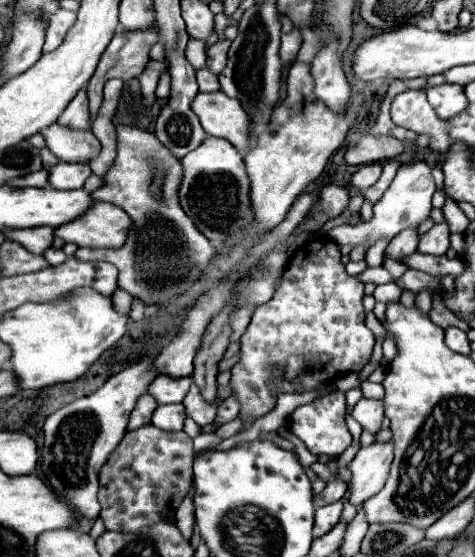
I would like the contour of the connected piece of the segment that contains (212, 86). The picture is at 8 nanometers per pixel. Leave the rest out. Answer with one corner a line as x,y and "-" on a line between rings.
208,68
198,70
198,72
196,72
196,78
198,78
200,92
216,92
216,90
220,90
218,76
216,76
216,74
212,74

